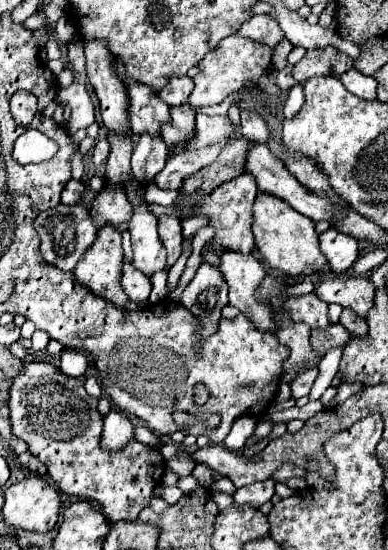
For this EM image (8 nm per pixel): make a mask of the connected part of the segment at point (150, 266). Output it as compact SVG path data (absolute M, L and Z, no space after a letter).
M140 205L132 219L128 221L128 231L132 235L132 249L134 249L134 267L152 277L166 267L166 253L164 245L160 245L160 237L156 231L158 219L146 211L146 205Z

